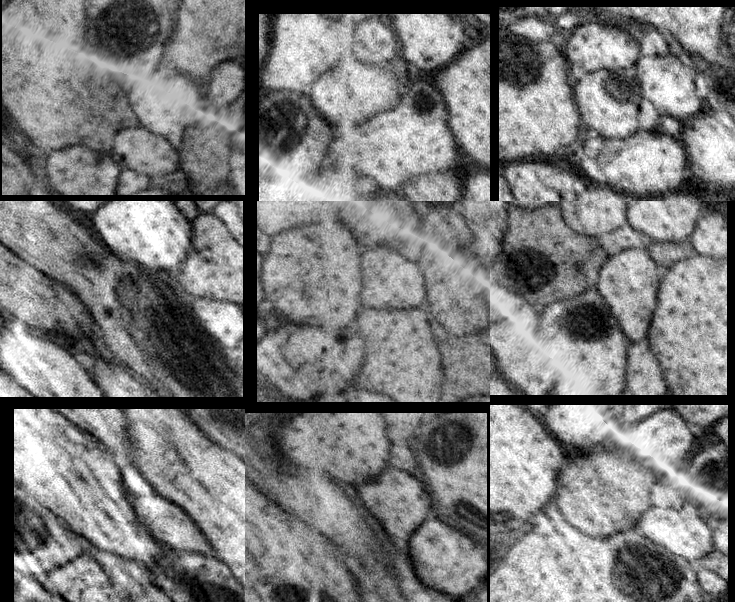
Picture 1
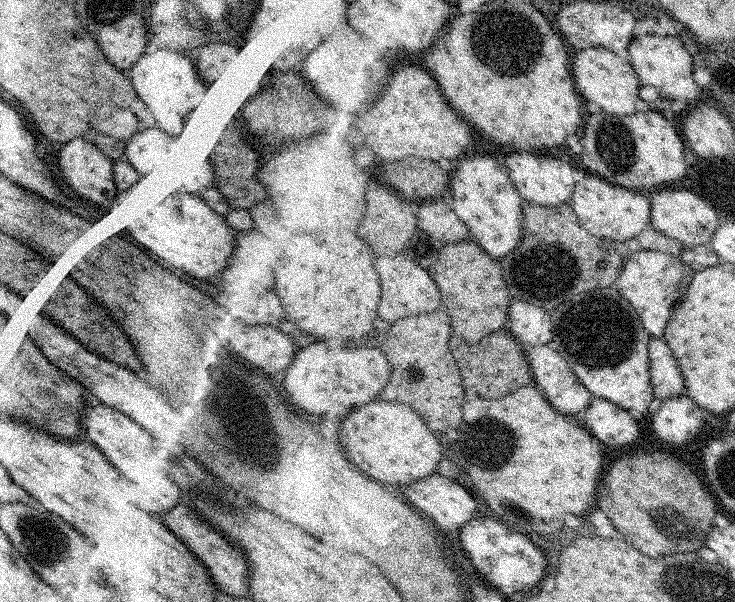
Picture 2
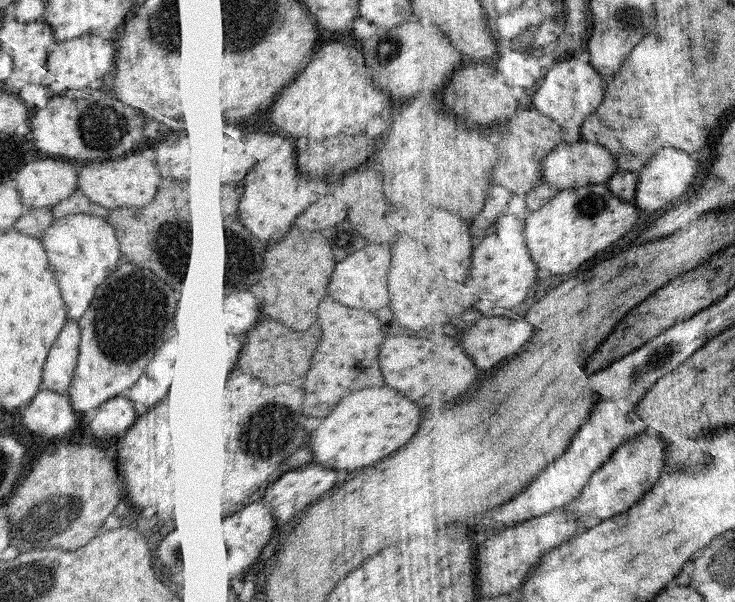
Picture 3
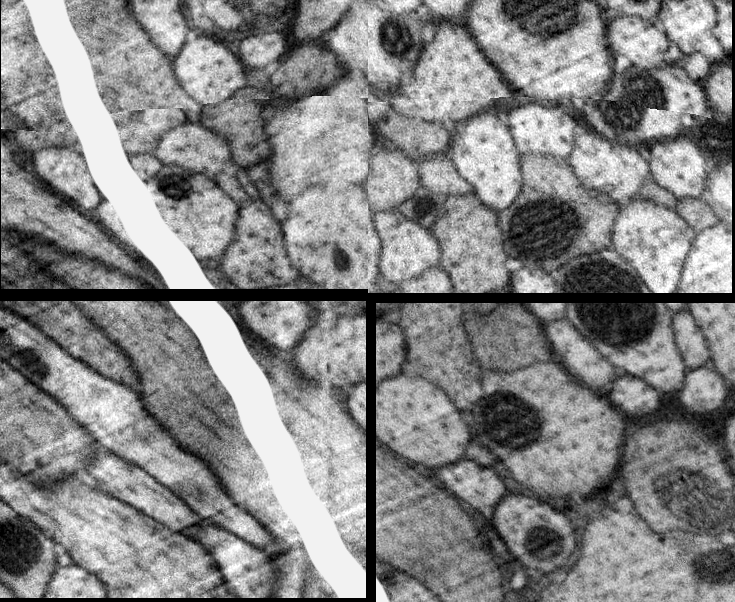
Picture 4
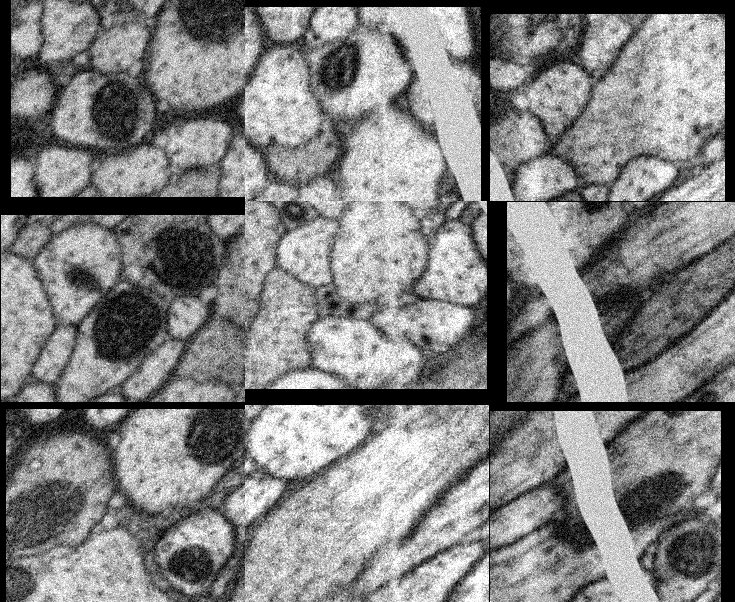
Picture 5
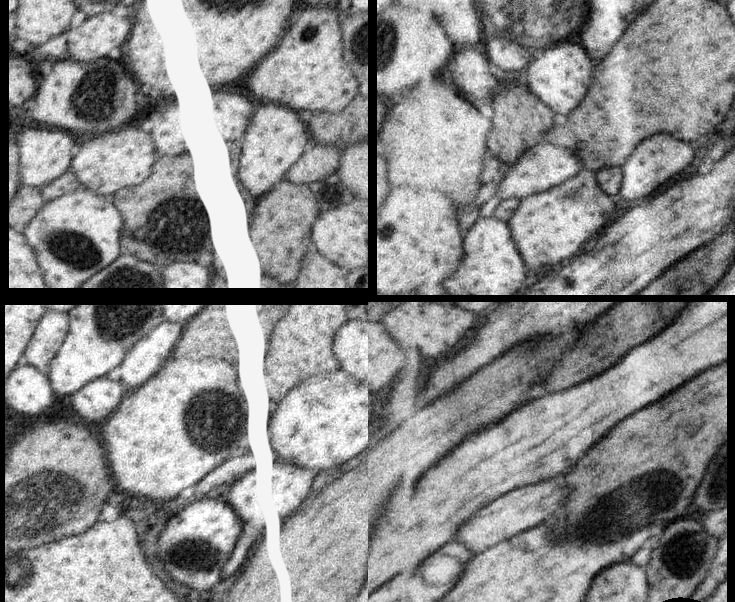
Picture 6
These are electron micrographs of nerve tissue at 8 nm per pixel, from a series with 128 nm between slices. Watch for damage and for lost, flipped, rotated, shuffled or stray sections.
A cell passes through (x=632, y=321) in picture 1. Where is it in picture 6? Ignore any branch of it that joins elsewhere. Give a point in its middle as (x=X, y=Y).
(x=74, y=239)

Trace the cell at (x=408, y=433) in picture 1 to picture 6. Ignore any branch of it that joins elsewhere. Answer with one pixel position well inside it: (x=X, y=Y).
(x=302, y=347)

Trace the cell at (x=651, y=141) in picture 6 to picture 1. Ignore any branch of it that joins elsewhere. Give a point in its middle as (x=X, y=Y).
(x=85, y=180)

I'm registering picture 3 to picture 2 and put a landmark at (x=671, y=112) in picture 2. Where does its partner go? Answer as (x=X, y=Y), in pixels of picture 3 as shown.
(x=43, y=104)

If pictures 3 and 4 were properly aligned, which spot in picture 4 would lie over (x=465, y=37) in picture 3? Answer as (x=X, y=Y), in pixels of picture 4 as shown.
(x=317, y=21)

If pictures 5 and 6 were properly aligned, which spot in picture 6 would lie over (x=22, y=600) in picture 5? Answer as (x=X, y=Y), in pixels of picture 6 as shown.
(x=24, y=592)

